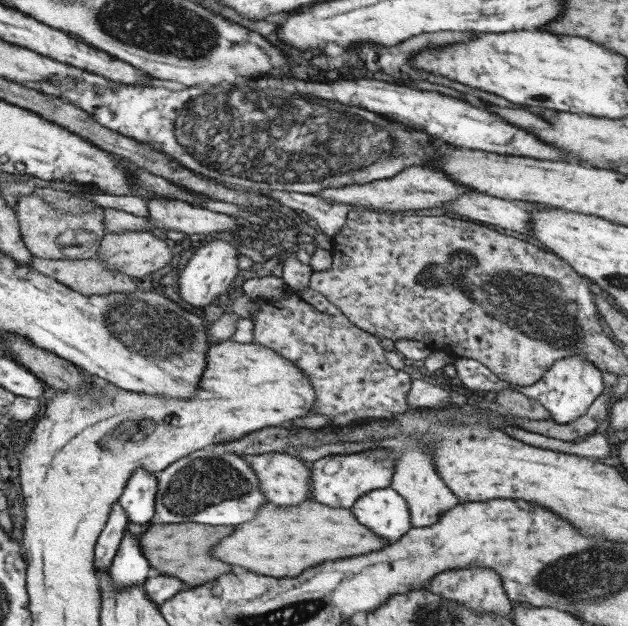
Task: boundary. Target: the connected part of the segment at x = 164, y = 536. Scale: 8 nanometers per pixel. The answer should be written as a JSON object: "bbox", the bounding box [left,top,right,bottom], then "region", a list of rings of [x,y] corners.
{"bbox":[139,522,236,590],"region":[[[154,522],[139,536],[140,550],[148,560],[153,573],[167,574],[182,580],[186,590],[205,585],[228,570],[232,570],[230,564],[224,564],[218,558],[214,558],[213,550],[214,545],[234,529],[236,526],[214,526],[198,522],[163,525],[160,522]]]}

